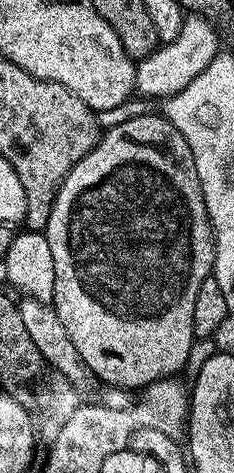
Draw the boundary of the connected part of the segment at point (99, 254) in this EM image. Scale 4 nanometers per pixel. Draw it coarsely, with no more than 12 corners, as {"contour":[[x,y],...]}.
{"contour":[[160,113],[56,188],[55,307],[101,384],[179,376],[216,261]]}

